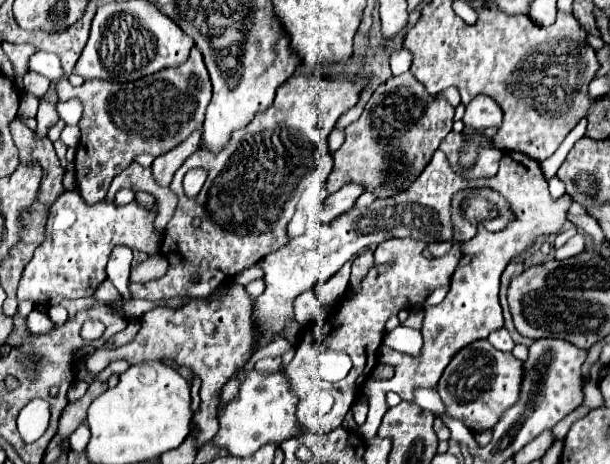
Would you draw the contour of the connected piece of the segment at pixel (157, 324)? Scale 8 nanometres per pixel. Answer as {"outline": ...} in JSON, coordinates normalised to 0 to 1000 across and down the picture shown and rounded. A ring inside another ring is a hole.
{"outline":[[[375,606],[369,614],[359,614],[343,640],[313,640],[303,657],[284,666],[284,662],[254,662],[244,675],[231,683],[231,709],[221,722],[221,731],[195,752],[159,752],[143,778],[146,804],[162,804],[189,774],[205,774],[215,787],[234,782],[234,778],[287,778],[297,791],[310,791],[313,804],[320,804],[330,817],[330,890],[320,894],[320,912],[326,920],[323,959],[330,963],[336,950],[343,950],[356,925],[356,869],[359,869],[359,843],[372,825],[372,817],[402,787],[402,778],[415,761],[418,744],[418,718],[415,718],[415,688],[411,688],[411,657],[415,644],[402,631],[398,614],[389,606]],[[336,696],[349,696],[349,718],[339,718],[333,709]]]}

